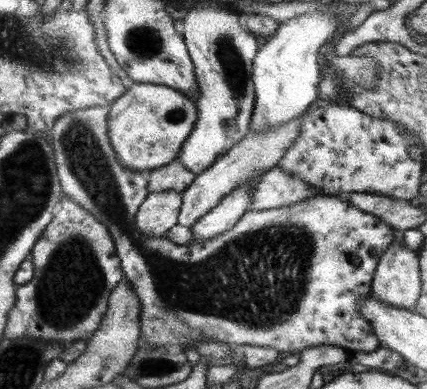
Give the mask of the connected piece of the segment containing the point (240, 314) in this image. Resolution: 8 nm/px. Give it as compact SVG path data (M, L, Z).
M104 105L103 107L86 107L85 109L76 109L75 111L64 113L64 115L55 120L53 128L51 128L49 135L46 135L46 137L54 149L57 177L59 178L63 193L79 205L82 205L91 215L94 215L95 219L98 219L107 228L107 231L109 231L111 237L114 239L116 254L120 259L123 277L129 280L135 295L137 295L142 305L140 318L142 333L141 347L143 349L158 350L159 348L165 349L168 345L190 345L191 342L200 340L201 338L209 338L210 340L220 341L224 344L235 343L235 345L242 346L245 344L269 346L278 352L289 351L292 353L298 353L305 348L309 349L316 345L325 345L326 343L338 345L351 354L357 352L369 353L370 351L375 351L380 346L380 341L372 325L360 312L358 301L362 297L370 295L373 274L375 274L380 257L395 240L394 229L390 225L383 223L380 217L375 217L370 213L365 213L353 207L345 197L315 194L313 197L305 198L303 201L287 207L262 209L261 211L247 210L243 214L243 217L240 217L239 221L229 231L207 241L192 241L187 245L177 245L164 236L149 237L141 233L135 226L135 216L138 207L149 194L147 180L139 172L130 170L118 160L117 154L107 137L107 118L109 112L110 106Z

